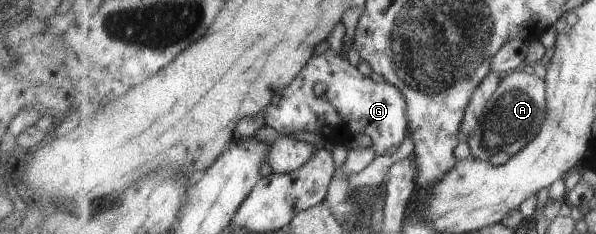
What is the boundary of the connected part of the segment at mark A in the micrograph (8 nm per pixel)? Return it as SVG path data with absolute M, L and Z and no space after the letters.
M515 70L501 79L501 84L485 106L481 120L481 134L471 140L471 158L487 160L498 152L507 152L512 157L539 132L546 117L547 83L545 78Z

